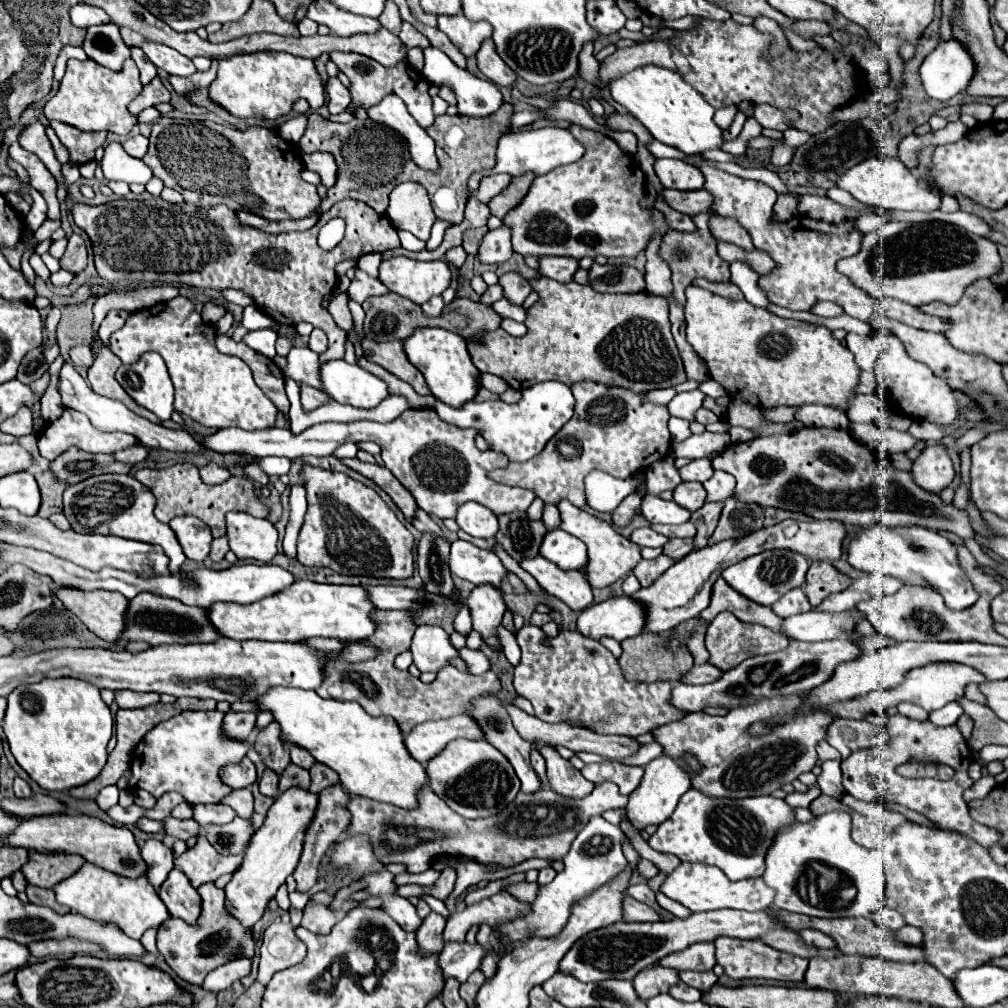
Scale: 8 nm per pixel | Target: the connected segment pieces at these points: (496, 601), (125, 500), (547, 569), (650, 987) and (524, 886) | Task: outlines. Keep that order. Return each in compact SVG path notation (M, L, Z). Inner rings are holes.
M480 585L470 593L466 603L468 603L470 613L472 613L474 631L478 631L482 635L484 643L490 649L502 651L498 631L496 631L500 627L500 623L502 623L504 611L506 611L502 591L492 589L490 585Z
M98 475L88 477L86 481L80 481L76 485L68 485L62 495L64 503L64 515L70 521L70 527L78 533L98 533L98 535L116 535L122 539L142 541L150 545L160 545L166 553L168 571L178 573L180 565L186 561L180 543L176 541L176 535L166 523L160 523L154 517L154 503L150 489L140 485L132 475Z
M540 555L536 559L522 559L520 567L528 571L544 591L562 599L570 609L582 611L592 605L592 587L580 571L562 571Z
M648 967L634 977L634 989L644 1001L658 993L668 991L676 983L678 983L678 971L666 967Z
M510 883L508 887L504 887L506 893L512 893L512 897L518 897L520 903L532 903L536 899L536 889L538 883Z

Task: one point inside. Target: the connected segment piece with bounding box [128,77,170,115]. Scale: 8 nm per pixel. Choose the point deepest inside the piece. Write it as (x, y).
(154, 92)

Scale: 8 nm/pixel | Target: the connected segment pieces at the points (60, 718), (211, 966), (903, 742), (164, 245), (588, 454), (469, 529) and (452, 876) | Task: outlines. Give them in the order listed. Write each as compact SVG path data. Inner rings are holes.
M62 677L12 691L4 717L4 735L16 763L32 781L46 791L64 791L98 777L106 765L106 745L112 737L112 725L112 713L96 685Z
M214 883L202 885L198 889L202 897L202 913L196 925L188 925L186 921L164 921L158 929L158 951L164 961L172 967L172 971L190 985L202 985L204 977L224 963L228 957L228 949L236 949L236 941L244 941L244 937L252 937L244 933L228 913L224 913L224 891Z
M894 715L888 719L888 733L890 733L890 745L884 747L884 749L860 749L856 753L852 753L852 757L848 759L842 759L842 773L844 773L844 789L854 797L854 799L860 799L860 801L870 801L870 803L878 803L878 801L888 801L888 803L900 803L908 809L914 809L922 815L926 815L930 821L934 821L938 827L942 829L952 829L952 831L958 831L958 833L964 833L966 837L978 841L982 847L992 847L998 839L1000 839L1000 833L996 829L990 829L986 825L980 825L976 823L970 813L968 813L968 805L964 803L962 799L962 793L974 785L974 781L968 777L968 765L972 763L972 753L970 753L970 747L968 743L964 741L962 733L958 731L956 725L950 725L950 727L936 727L932 725L930 721L912 721L908 717L902 717L902 715ZM910 761L920 761L920 763L942 763L942 765L950 765L956 775L954 779L950 781L936 781L936 779L904 779L896 773L896 767L898 765L904 765L904 763L910 763Z
M160 197L144 201L118 199L98 207L76 203L72 215L74 223L92 241L94 267L104 281L176 281L202 289L246 291L256 307L280 325L294 327L300 321L308 321L320 327L330 343L328 351L320 355L322 363L342 359L346 349L346 333L320 305L322 297L336 287L336 263L348 257L400 247L400 239L388 217L378 215L372 207L356 199L338 201L312 229L286 235L270 235L240 225L236 213L226 205L200 209L190 203L168 203ZM332 217L346 221L346 237L332 251L324 251L318 247L316 235Z
M578 381L570 385L572 395L576 399L576 413L572 417L572 421L568 421L568 425L564 425L564 429L560 429L560 433L556 433L556 437L552 437L552 441L548 441L548 445L544 447L544 451L524 463L508 463L506 469L500 469L494 479L502 481L504 485L510 487L522 487L522 489L530 489L536 493L538 499L542 499L544 503L552 503L558 505L562 499L568 499L572 505L582 507L584 503L584 491L582 491L582 481L584 477L594 471L606 471L612 477L618 479L628 479L640 471L646 471L654 461L666 457L670 453L670 431L668 431L668 407L666 405L656 405L656 403L648 403L644 401L642 393L634 393L630 389L624 387L610 387L604 383L594 383L594 381Z
M474 501L464 503L458 507L456 523L462 531L466 531L472 537L484 537L492 539L498 531L498 519L490 509L484 509L482 505L476 505Z
M444 869L442 873L440 873L440 877L438 877L438 881L430 887L430 895L432 897L436 897L436 899L440 899L440 901L446 901L446 897L452 893L452 889L454 889L454 881L456 881L456 873L452 871L452 869Z

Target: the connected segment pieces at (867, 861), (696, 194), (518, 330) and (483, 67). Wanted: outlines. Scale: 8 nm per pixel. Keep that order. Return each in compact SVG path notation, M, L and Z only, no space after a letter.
M844 811L782 829L768 849L764 881L776 891L778 909L810 917L870 917L884 907L888 885L886 863L850 839L850 815Z
M662 189L662 199L676 211L694 217L696 213L710 213L710 193L700 191L676 191L676 189Z
M504 319L500 327L502 327L506 333L516 335L516 337L520 337L520 335L526 333L526 325L524 325L524 323L516 323L516 321L512 321L512 319Z
M486 39L482 43L482 47L476 53L476 61L478 61L478 69L496 85L500 87L508 87L514 85L516 81L516 73L500 59L500 55L494 49L494 41Z

